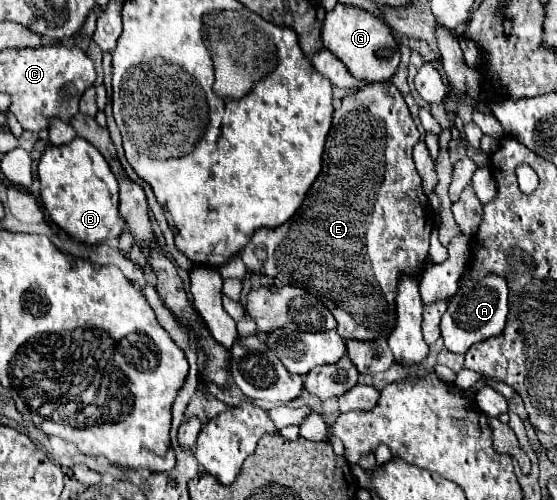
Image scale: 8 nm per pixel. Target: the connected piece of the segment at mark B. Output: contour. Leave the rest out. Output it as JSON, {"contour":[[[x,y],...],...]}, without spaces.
{"contour":[[[75,137],[67,145],[49,145],[41,155],[39,167],[41,201],[53,219],[67,235],[81,243],[101,243],[107,237],[119,237],[125,231],[125,221],[119,217],[117,179],[111,173],[103,155],[83,137]]]}

